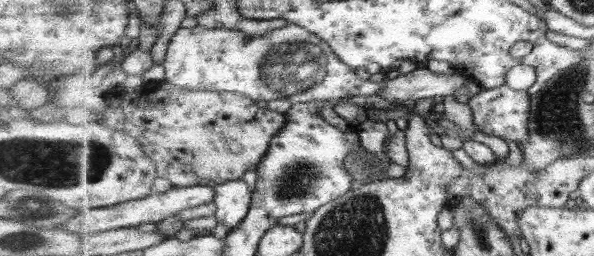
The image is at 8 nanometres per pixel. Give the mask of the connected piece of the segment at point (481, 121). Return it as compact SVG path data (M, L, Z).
M508 85L492 90L483 88L469 99L468 104L472 107L475 125L480 132L518 145L528 140L528 120L532 108L531 94L528 91L519 91Z

